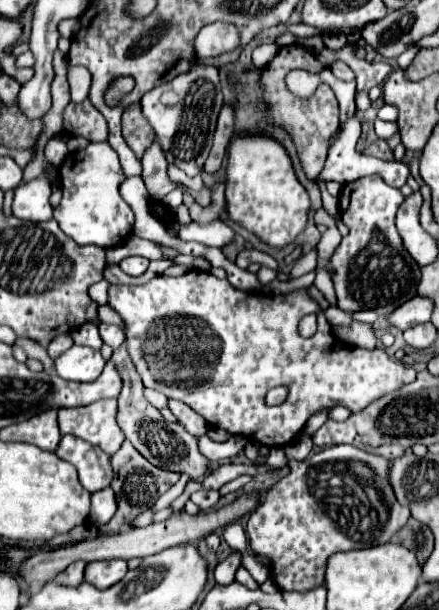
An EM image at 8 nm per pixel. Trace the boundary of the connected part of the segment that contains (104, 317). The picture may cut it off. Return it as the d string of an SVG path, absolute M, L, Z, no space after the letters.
M101 305L101 307L97 309L97 319L99 319L101 323L115 323L115 325L123 327L121 317L119 317L109 305Z

